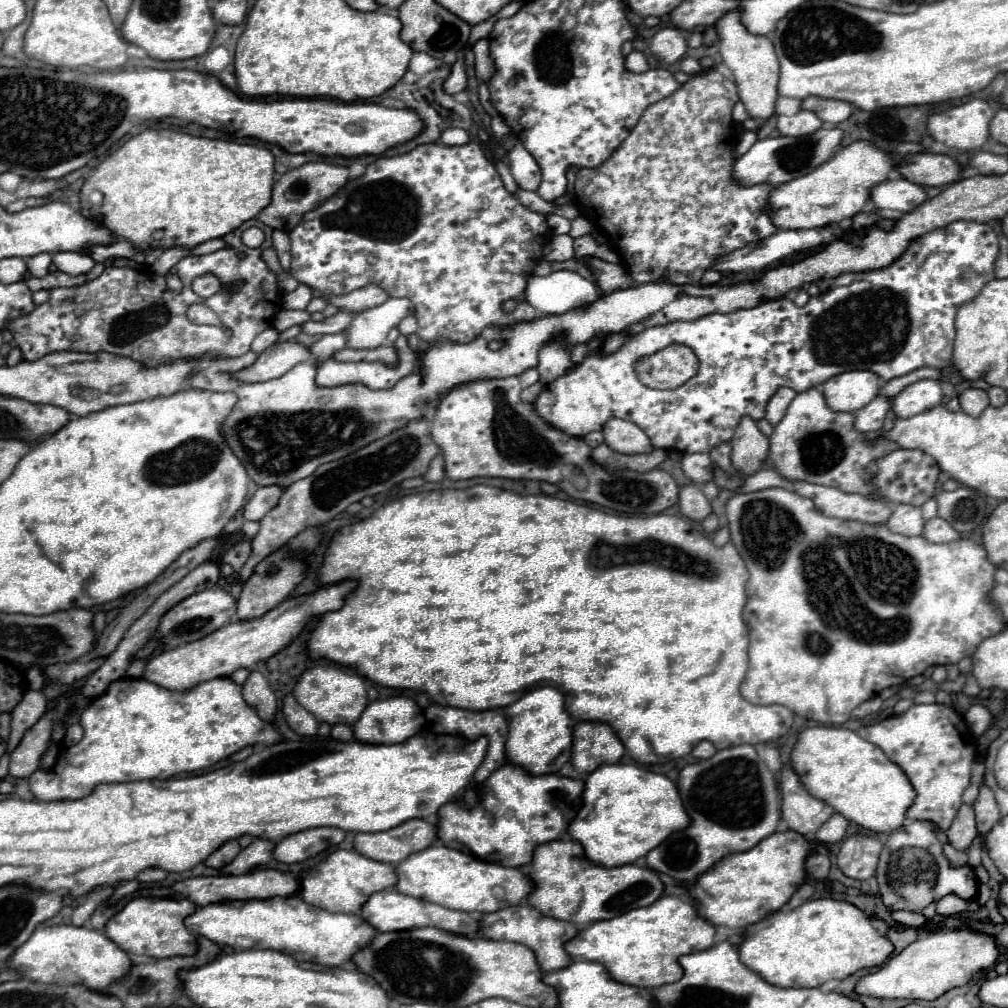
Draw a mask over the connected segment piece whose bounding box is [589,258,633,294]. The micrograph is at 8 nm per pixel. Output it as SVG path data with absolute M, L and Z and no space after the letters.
M593 258L589 268L595 272L595 278L597 278L597 282L599 282L599 286L605 294L611 294L615 290L623 290L623 288L633 286L629 274L623 270L621 264L609 264L605 260Z

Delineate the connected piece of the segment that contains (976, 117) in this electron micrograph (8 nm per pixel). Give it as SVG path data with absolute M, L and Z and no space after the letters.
M973 98L965 104L933 114L927 120L927 128L937 142L963 152L975 152L987 142L993 116L995 108L989 102Z

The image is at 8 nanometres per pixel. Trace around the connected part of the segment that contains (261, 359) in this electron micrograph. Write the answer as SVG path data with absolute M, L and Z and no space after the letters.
M283 342L279 346L271 346L265 352L261 352L251 366L235 372L233 378L243 384L267 382L273 378L281 378L295 364L307 362L309 358L311 358L311 354L305 346L301 346L297 342Z

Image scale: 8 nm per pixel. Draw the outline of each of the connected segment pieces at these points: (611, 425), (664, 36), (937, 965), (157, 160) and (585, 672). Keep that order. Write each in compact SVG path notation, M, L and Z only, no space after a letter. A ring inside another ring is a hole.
M621 418L607 420L603 426L603 436L605 436L605 444L621 454L643 454L653 450L647 434L629 420L621 420Z
M665 26L661 28L649 42L649 48L655 56L659 56L663 62L673 64L677 62L685 50L687 50L687 40L683 36L683 32L675 26Z
M967 928L923 934L899 954L891 954L879 970L865 974L855 984L855 992L875 998L935 1000L947 990L967 984L973 978L973 974L995 964L997 956L999 948L995 946L995 940L991 936Z
M145 130L127 140L119 150L109 154L87 178L81 188L81 210L89 218L101 216L105 226L117 236L127 238L137 248L193 248L201 242L221 238L245 220L255 218L269 202L275 182L275 158L271 150L255 144L241 144L229 140L213 140L191 136L175 130ZM99 190L103 194L101 206L91 206L87 196Z
M485 484L471 486L469 490L417 492L381 506L373 512L373 516L345 526L335 534L335 540L325 552L325 564L319 572L319 580L321 584L333 584L347 578L357 580L359 588L347 596L341 610L327 612L321 618L319 630L309 640L311 656L329 658L341 666L355 668L361 676L389 688L423 690L441 706L455 706L473 712L497 710L517 702L523 694L543 684L561 688L565 708L575 720L609 722L625 744L627 754L641 764L661 764L683 758L701 740L713 742L717 750L737 744L755 746L761 742L775 742L785 736L793 724L793 712L785 706L749 704L739 692L749 662L749 630L743 622L743 606L747 602L747 568L741 554L731 542L725 546L715 546L709 536L693 526L691 520L681 516L614 515L579 501L562 500L545 494L519 496L515 492Z

